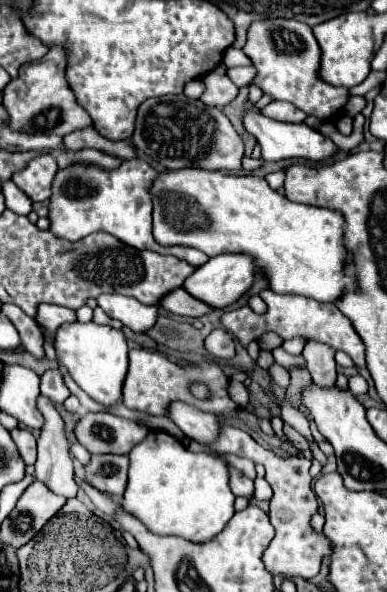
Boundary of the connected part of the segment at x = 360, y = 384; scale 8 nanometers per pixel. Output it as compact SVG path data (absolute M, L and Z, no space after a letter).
M360 374L348 378L348 388L352 390L354 396L360 396L360 394L366 394L368 392L368 384L366 384L366 380Z

